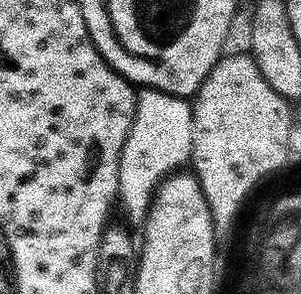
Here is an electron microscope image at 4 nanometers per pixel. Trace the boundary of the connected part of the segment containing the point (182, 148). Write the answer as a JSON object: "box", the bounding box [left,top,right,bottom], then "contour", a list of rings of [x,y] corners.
{"box":[119,89,195,225],"contour":[[[143,89],[138,96],[133,129],[119,162],[119,199],[128,217],[143,225],[159,186],[192,162],[195,108],[188,100],[161,91]]]}

